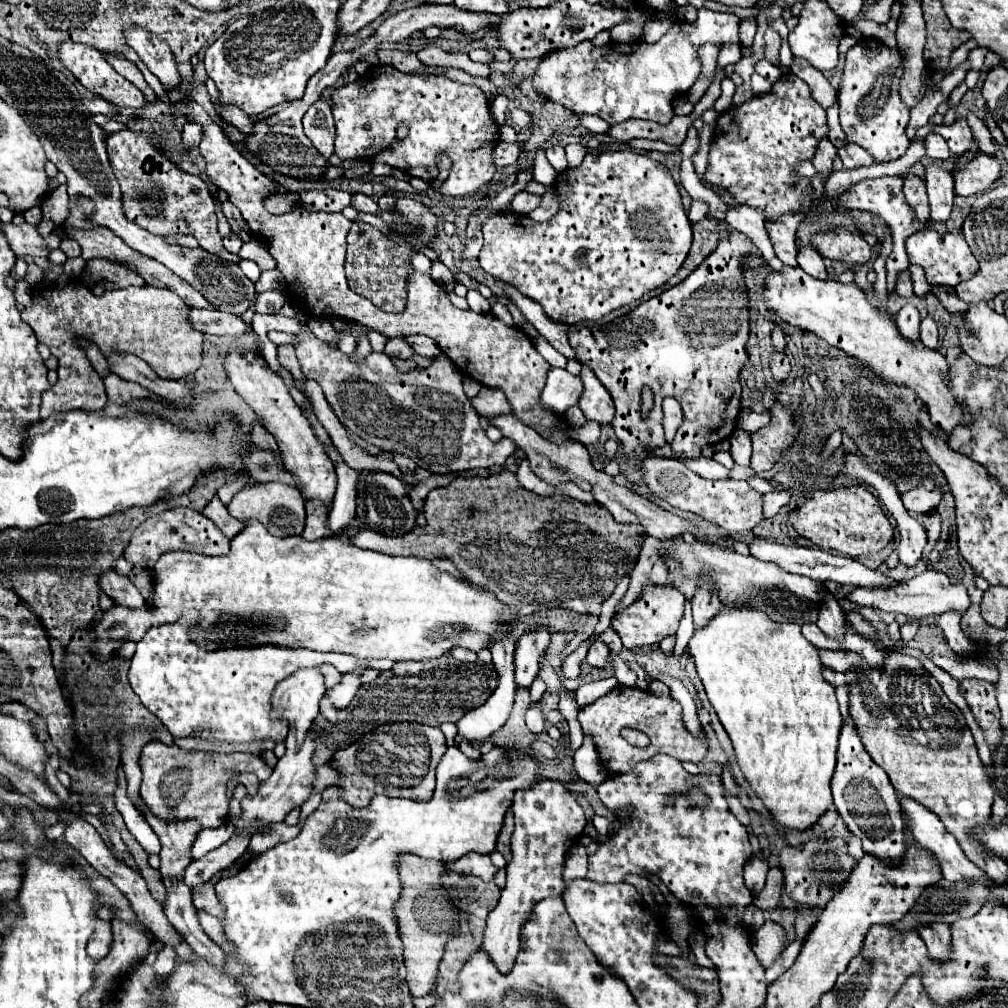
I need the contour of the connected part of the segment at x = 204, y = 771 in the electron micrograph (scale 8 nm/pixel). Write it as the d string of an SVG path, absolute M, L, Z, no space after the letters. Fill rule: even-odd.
M153 740L143 746L139 756L139 766L143 772L141 798L161 820L199 820L203 828L219 828L229 820L229 800L227 784L233 776L254 773L261 781L269 778L271 768L258 754L231 752L191 752L177 746L167 746Z

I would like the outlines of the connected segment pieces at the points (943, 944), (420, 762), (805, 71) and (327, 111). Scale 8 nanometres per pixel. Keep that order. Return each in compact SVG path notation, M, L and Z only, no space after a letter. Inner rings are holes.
M933 922L927 926L917 926L917 934L925 940L929 954L937 960L945 960L951 946L951 930L947 924Z
M415 722L383 724L367 732L361 740L353 742L349 748L333 754L331 766L335 766L335 770L339 772L339 780L335 786L341 788L343 798L351 806L367 806L371 798L377 794L425 802L433 796L435 768L441 762L445 750L447 744L441 728L431 728ZM387 758L401 758L401 766L399 760L395 760L395 766L391 766Z
M793 56L791 72L795 76L799 76L811 88L813 100L817 100L825 110L831 108L837 102L837 90L833 90L833 86L829 84L829 80L815 66L811 66L805 58Z
M315 102L303 118L305 136L317 148L317 152L329 160L333 154L333 140L335 140L335 124L331 106L327 102Z

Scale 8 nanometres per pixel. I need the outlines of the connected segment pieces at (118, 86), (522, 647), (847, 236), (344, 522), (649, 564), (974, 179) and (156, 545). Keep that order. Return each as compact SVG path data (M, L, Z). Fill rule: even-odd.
M67 40L67 42L59 42L57 58L89 92L93 92L93 94L101 96L103 100L107 100L107 102L111 102L115 106L121 106L121 108L143 108L145 98L143 98L141 90L137 86L133 86L127 78L117 74L113 70L113 66L103 58L103 52L99 52L97 48Z
M529 628L517 642L515 652L515 682L521 688L531 688L531 682L539 672L539 658L545 654L549 646L549 630L547 628Z
M837 228L835 232L815 234L811 242L825 258L839 260L847 266L865 264L871 258L871 246L863 240L859 232L849 228Z
M343 460L335 462L335 474L339 478L339 486L329 512L329 528L333 534L339 534L339 530L347 528L355 516L355 484L361 474L349 468Z
M651 536L645 538L635 572L631 574L629 588L625 596L617 602L615 614L621 614L627 606L631 606L631 602L637 602L647 584L667 584L667 566L663 566L661 562L661 550L665 550L665 542L655 540Z
M987 154L973 156L973 162L967 162L967 166L957 168L953 172L955 178L955 194L959 196L973 196L989 190L1001 174L999 160Z
M173 508L157 516L151 516L143 524L139 524L123 556L131 564L143 562L143 566L149 568L151 560L159 560L159 556L169 550L187 550L187 552L199 552L207 556L221 556L229 552L229 538L223 536L223 532L201 512L191 510L191 508Z

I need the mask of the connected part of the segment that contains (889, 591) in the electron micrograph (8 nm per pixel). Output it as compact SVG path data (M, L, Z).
M925 570L923 574L893 584L893 586L879 586L879 588L855 588L849 594L851 602L859 604L859 606L871 606L871 608L879 608L883 612L893 612L893 614L907 614L907 616L931 616L931 614L943 614L947 610L957 610L957 612L965 612L969 608L969 594L965 584L951 584L949 578L941 572L933 572L933 570Z

